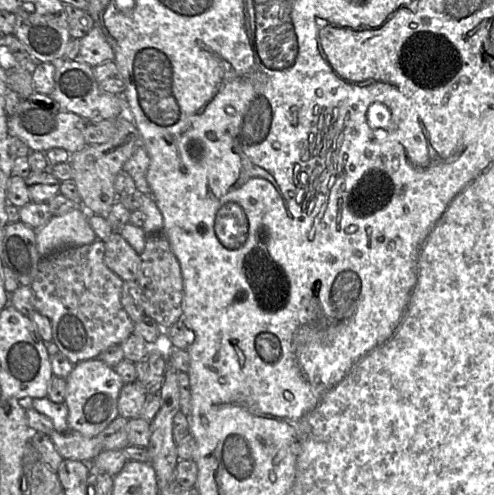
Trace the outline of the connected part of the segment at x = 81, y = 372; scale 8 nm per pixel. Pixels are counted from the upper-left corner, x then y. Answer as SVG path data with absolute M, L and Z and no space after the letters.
M99 358L81 361L74 365L66 382L64 403L68 408L69 430L95 437L119 416L117 403L124 382L113 368Z

